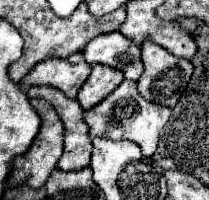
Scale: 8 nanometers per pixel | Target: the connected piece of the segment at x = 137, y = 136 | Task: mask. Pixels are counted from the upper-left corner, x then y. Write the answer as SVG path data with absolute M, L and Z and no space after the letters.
M123 80L121 86L115 92L111 92L101 104L97 104L93 110L85 112L85 120L89 124L89 132L93 138L95 136L105 136L105 138L115 138L115 140L127 138L127 140L139 144L145 156L151 156L157 150L161 130L167 124L169 116L171 116L171 108L157 106L157 104L141 98L137 84L131 80Z

